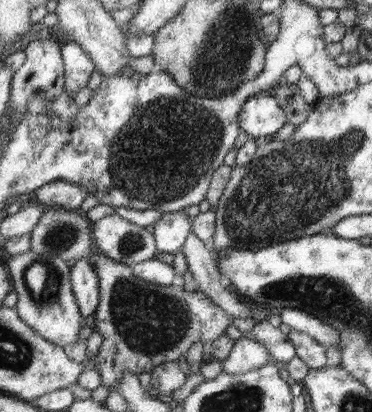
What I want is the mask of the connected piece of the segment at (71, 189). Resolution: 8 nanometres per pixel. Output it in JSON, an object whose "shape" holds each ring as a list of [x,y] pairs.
{"shape":[[[54,181],[40,188],[35,196],[37,196],[37,202],[47,209],[64,208],[75,211],[90,195],[85,191],[85,187],[64,181]]]}

